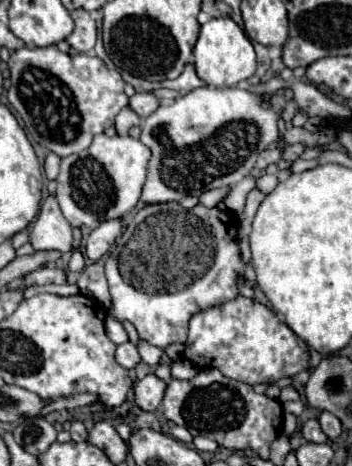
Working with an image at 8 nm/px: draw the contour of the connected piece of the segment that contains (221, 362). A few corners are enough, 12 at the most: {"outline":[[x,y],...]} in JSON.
{"outline":[[237,295],[195,313],[183,351],[247,385],[293,377],[309,347]]}

